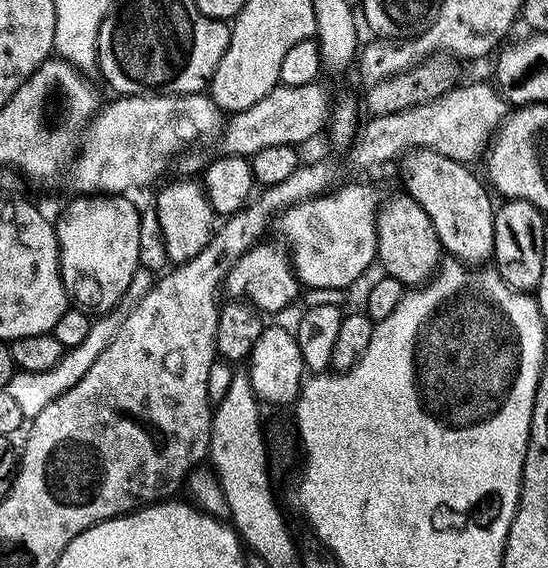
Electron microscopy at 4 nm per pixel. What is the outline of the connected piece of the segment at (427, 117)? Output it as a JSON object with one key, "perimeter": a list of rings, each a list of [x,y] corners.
{"perimeter":[[[476,81],[473,85],[460,83],[429,102],[418,103],[392,114],[369,116],[368,123],[363,124],[351,146],[352,161],[358,168],[368,169],[383,161],[395,162],[409,149],[433,149],[438,151],[438,155],[446,155],[446,159],[472,163],[476,156],[479,158],[487,150],[509,112],[509,102],[495,84],[487,85],[484,81]]]}

